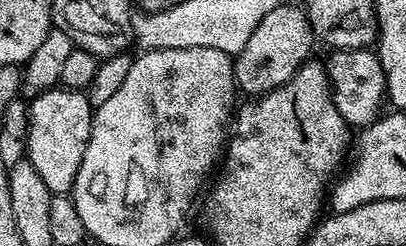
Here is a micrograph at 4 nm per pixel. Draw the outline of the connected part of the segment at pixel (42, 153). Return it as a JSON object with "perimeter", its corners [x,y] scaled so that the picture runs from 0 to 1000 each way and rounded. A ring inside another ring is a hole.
{"perimeter":[[[135,358],[71,402],[74,500],[59,565],[62,638],[99,699],[126,793],[172,789],[187,699],[207,650],[207,602],[222,577],[222,508],[232,484],[219,394],[200,366]]]}

